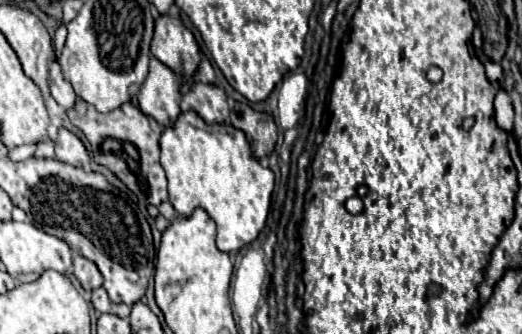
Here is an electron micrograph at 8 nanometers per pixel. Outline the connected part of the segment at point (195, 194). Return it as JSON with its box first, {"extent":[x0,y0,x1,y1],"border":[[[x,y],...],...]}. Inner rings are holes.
{"extent":[159,112,273,252],"border":[[[181,112],[173,126],[167,126],[159,138],[161,166],[169,180],[169,200],[181,216],[191,214],[195,208],[203,208],[217,222],[217,248],[223,252],[239,250],[253,242],[265,226],[269,214],[269,202],[273,192],[273,172],[251,156],[249,140],[243,130],[231,124],[209,124],[197,112]]]}

